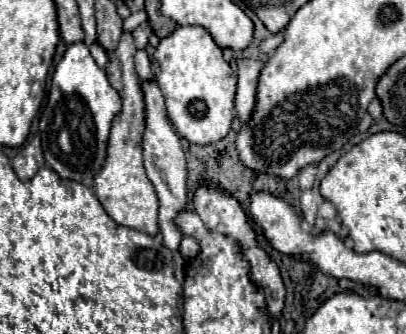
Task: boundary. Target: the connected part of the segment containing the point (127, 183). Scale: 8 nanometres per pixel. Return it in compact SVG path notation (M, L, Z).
M123 34L121 42L115 52L109 54L109 64L107 64L107 78L111 86L119 92L123 108L121 114L115 118L113 128L111 128L111 140L107 148L107 162L105 168L95 176L93 190L107 210L107 214L121 226L127 228L137 228L149 236L159 234L157 226L157 194L153 184L149 182L145 168L143 168L143 132L145 132L145 102L143 102L143 92L139 84L139 76L135 74L133 66L133 56L135 56L135 46L131 40L131 34Z

